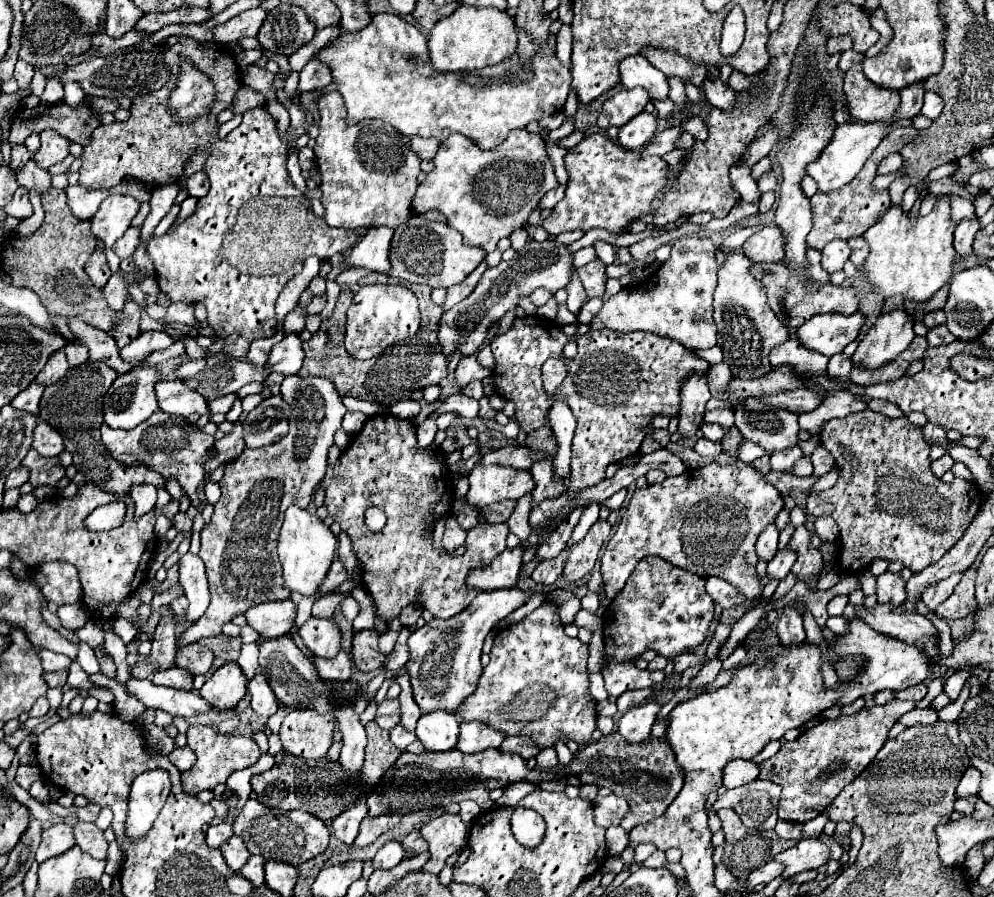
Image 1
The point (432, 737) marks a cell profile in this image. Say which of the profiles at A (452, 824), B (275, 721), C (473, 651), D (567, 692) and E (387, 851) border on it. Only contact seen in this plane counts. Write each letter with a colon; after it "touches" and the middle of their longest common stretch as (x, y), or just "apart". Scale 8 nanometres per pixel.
A: apart
B: apart
C: touches (440, 708)
D: touches (458, 716)
E: apart

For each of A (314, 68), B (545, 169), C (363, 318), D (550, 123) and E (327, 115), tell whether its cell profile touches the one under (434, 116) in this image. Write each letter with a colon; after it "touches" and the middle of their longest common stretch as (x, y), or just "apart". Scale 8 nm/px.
A: touches (327, 64)
B: touches (477, 143)
C: apart
D: touches (550, 114)
E: touches (368, 118)

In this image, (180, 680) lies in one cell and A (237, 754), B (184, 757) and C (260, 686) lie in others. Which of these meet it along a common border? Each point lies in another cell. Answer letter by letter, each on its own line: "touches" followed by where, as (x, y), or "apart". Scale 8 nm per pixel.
A: apart
B: apart
C: apart

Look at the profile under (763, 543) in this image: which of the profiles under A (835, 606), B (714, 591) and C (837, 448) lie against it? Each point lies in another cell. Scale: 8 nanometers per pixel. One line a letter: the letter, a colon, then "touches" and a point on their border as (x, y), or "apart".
A: apart
B: apart
C: apart

